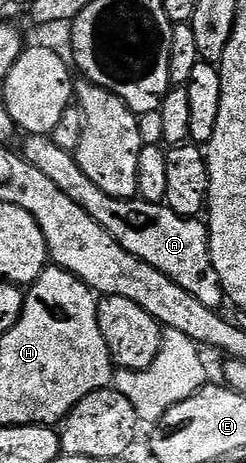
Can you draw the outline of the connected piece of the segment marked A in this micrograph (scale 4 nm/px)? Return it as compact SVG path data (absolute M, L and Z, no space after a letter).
M27 135L24 140L21 154L29 161L29 165L41 169L41 173L45 173L45 177L49 177L49 181L53 181L53 185L57 185L57 189L61 189L61 193L69 197L69 201L77 201L77 205L81 205L81 209L85 209L85 213L89 213L89 217L93 217L93 221L97 221L97 225L101 225L105 233L109 233L109 237L113 237L113 241L121 245L121 249L133 253L133 257L145 261L145 265L153 265L153 269L161 269L161 273L165 273L169 281L177 281L177 285L181 285L185 293L193 293L193 297L197 297L201 305L222 308L222 303L225 303L225 294L221 277L218 276L211 256L211 233L207 230L207 224L202 218L179 215L166 203L150 203L138 197L133 199L109 197L105 189L97 189L97 185L93 185L93 181L85 177L81 165L77 165L74 154L61 149L61 145L53 142L50 135Z

